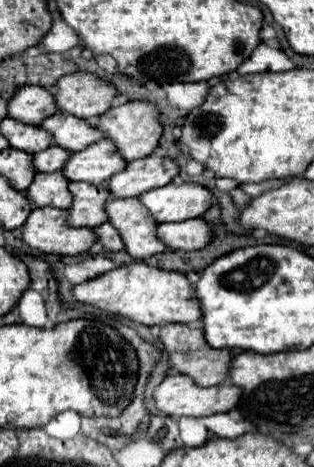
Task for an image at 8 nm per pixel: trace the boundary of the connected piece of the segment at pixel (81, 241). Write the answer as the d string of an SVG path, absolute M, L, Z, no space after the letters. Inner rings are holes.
M55 207L33 209L27 217L21 239L27 247L37 249L45 255L81 255L95 243L93 229L71 229L67 227L67 211Z

